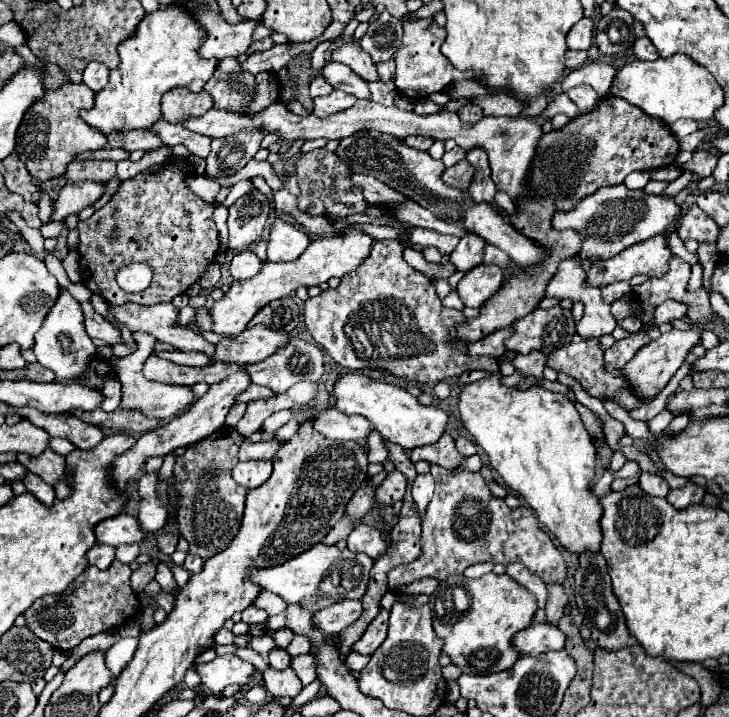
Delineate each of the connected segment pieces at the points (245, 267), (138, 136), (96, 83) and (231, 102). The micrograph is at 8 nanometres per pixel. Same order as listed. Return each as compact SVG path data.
M246 250L246 252L234 254L234 258L230 260L228 270L230 270L230 274L232 274L236 280L248 280L248 278L254 278L254 276L260 272L262 264L264 264L264 262L262 262L254 252Z
M130 130L130 132L112 132L108 136L110 148L124 148L128 152L134 150L156 150L162 146L162 140L148 130Z
M90 62L90 64L86 66L86 70L84 70L82 82L84 82L90 90L100 92L100 90L106 88L106 84L108 84L108 74L110 74L110 70L108 70L106 64L102 64L102 62Z
M228 56L218 62L218 68L204 84L204 90L214 96L214 109L250 114L248 102L254 98L256 80L254 74L240 68L240 62L236 58Z

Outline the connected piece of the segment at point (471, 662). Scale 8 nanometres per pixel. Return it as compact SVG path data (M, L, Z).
M484 574L476 580L466 578L452 578L452 586L460 584L468 590L470 596L470 608L468 612L448 612L442 604L442 590L438 588L430 596L430 608L438 616L438 620L432 622L436 628L436 634L444 640L444 652L452 658L452 664L460 666L466 674L496 674L502 670L512 668L512 664L520 658L516 652L512 638L516 632L528 628L534 620L534 614L538 610L536 596L522 588L516 580L512 580L508 574Z

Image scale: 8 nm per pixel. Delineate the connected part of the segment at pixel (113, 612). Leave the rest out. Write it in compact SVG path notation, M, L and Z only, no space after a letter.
M114 560L108 570L98 570L96 566L88 566L72 584L72 590L64 594L44 596L38 598L26 612L26 626L42 640L50 642L56 650L68 652L78 646L84 638L114 630L116 626L124 624L132 612L138 612L140 602L130 586L130 566Z

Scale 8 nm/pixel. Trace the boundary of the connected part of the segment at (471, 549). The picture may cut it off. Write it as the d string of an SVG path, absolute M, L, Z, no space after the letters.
M432 468L432 476L436 480L436 490L422 522L422 554L414 562L400 564L388 572L390 588L422 578L446 580L448 576L462 574L468 566L478 562L504 566L510 562L522 562L546 584L554 584L556 580L562 582L566 578L566 564L558 548L540 528L540 522L530 508L508 508L502 498L496 498L490 492L480 474Z

